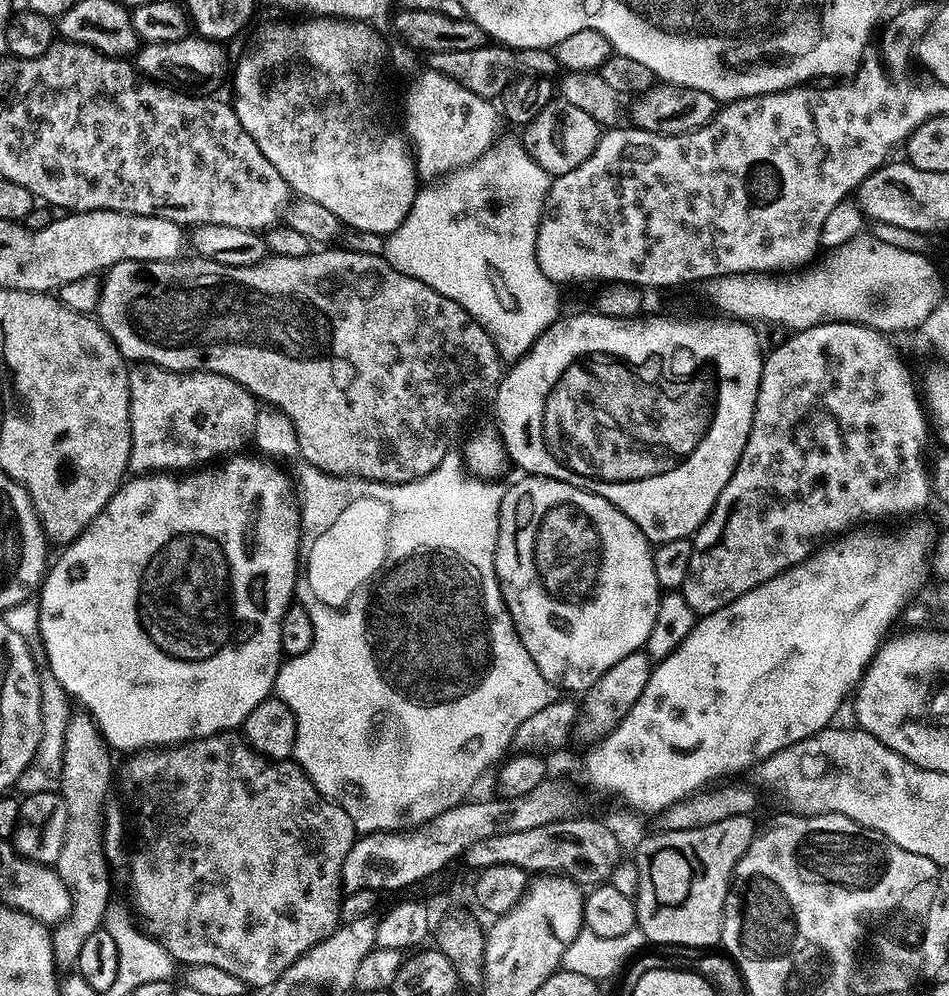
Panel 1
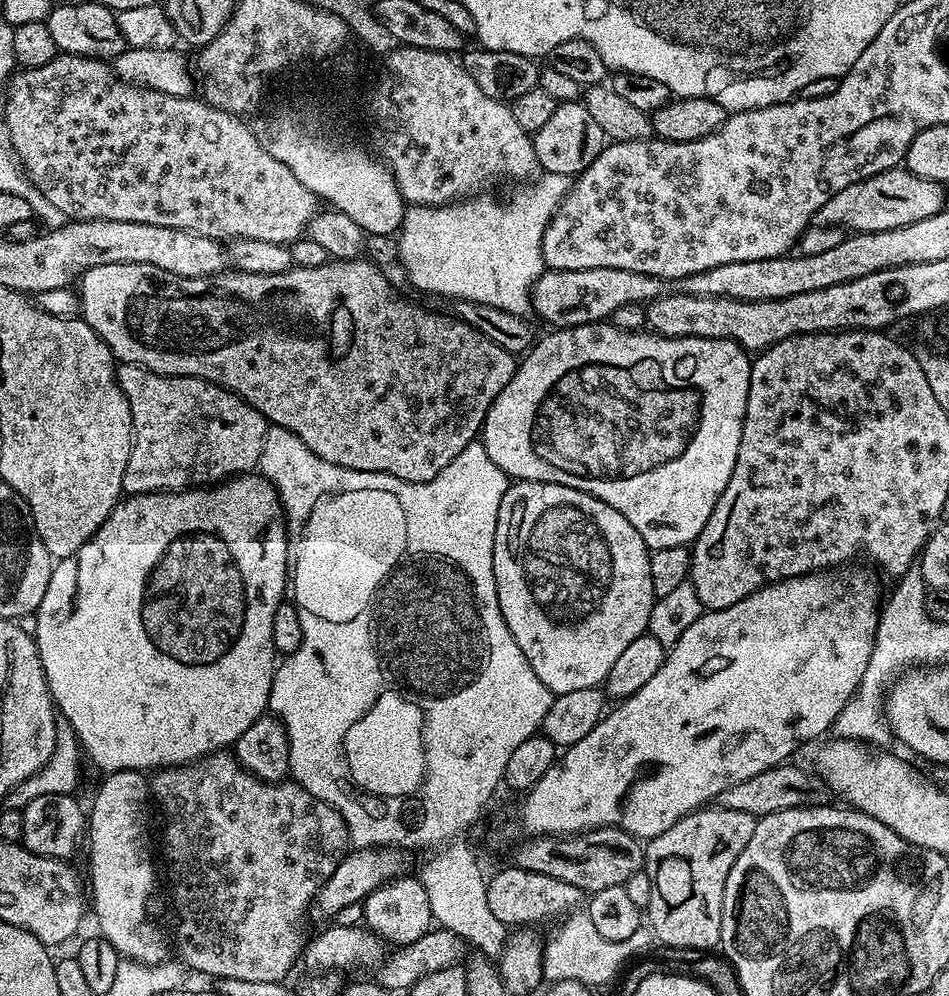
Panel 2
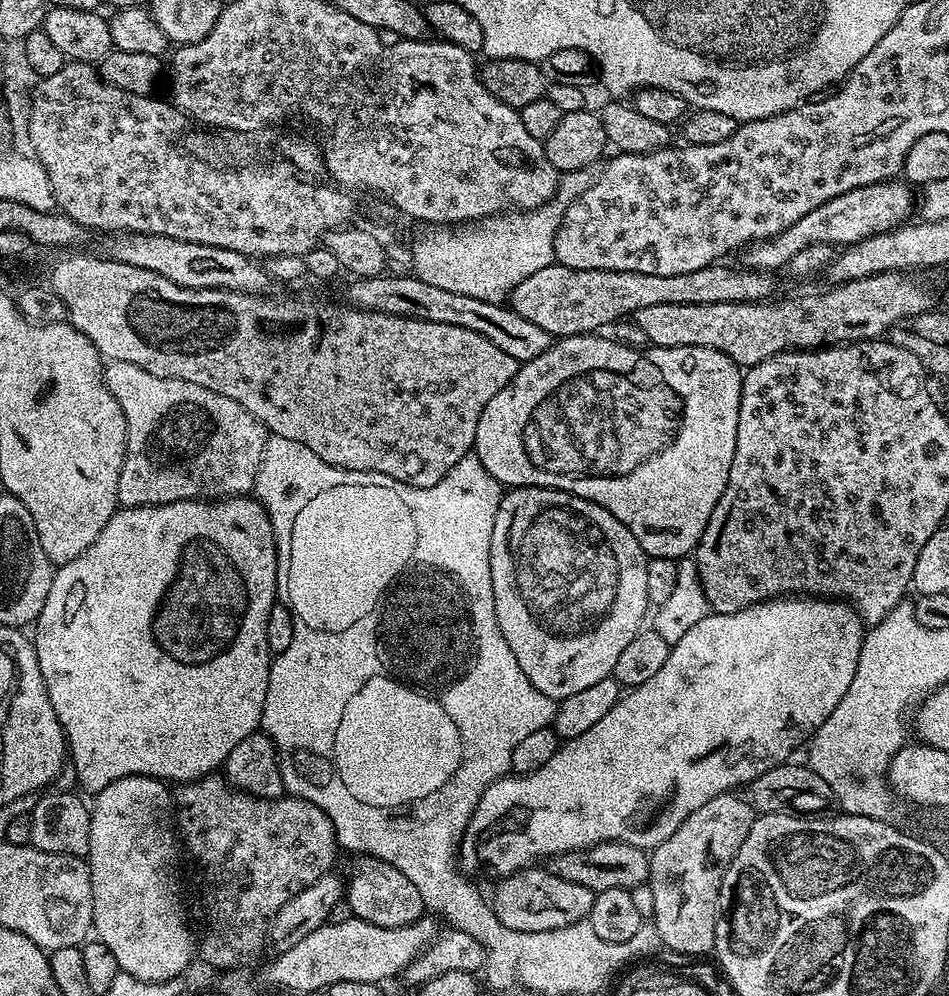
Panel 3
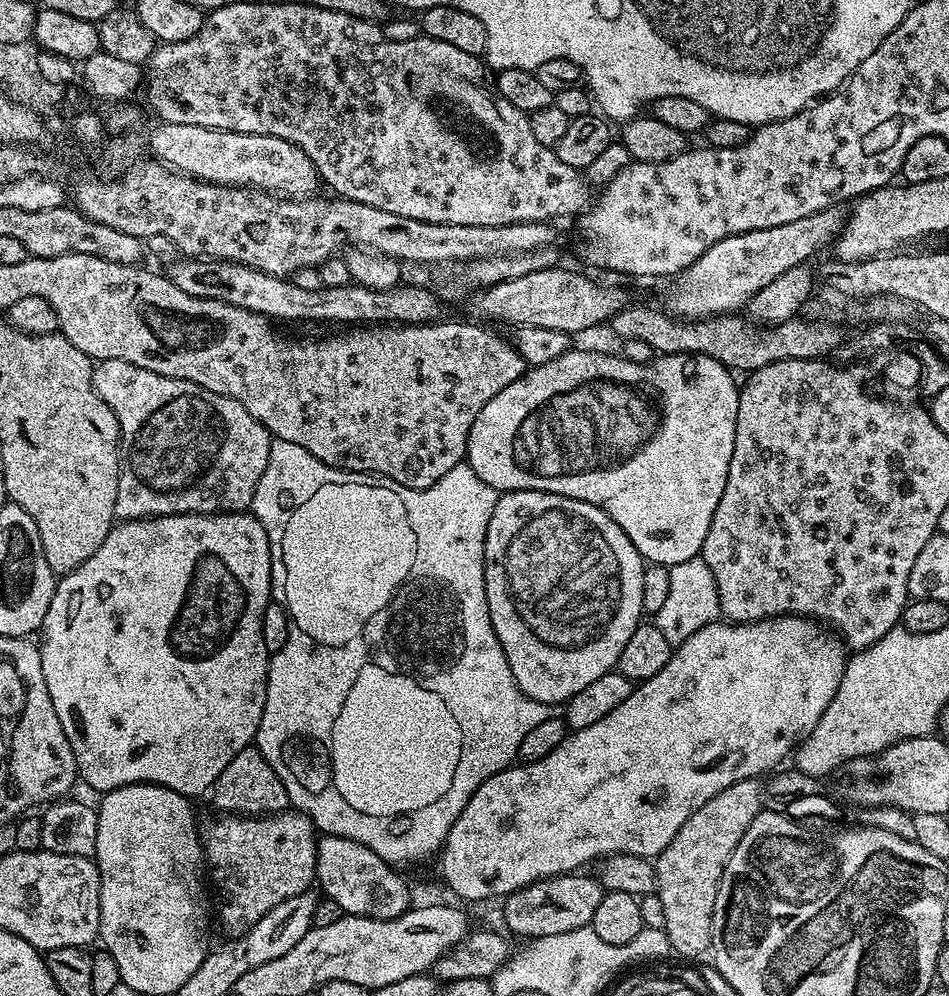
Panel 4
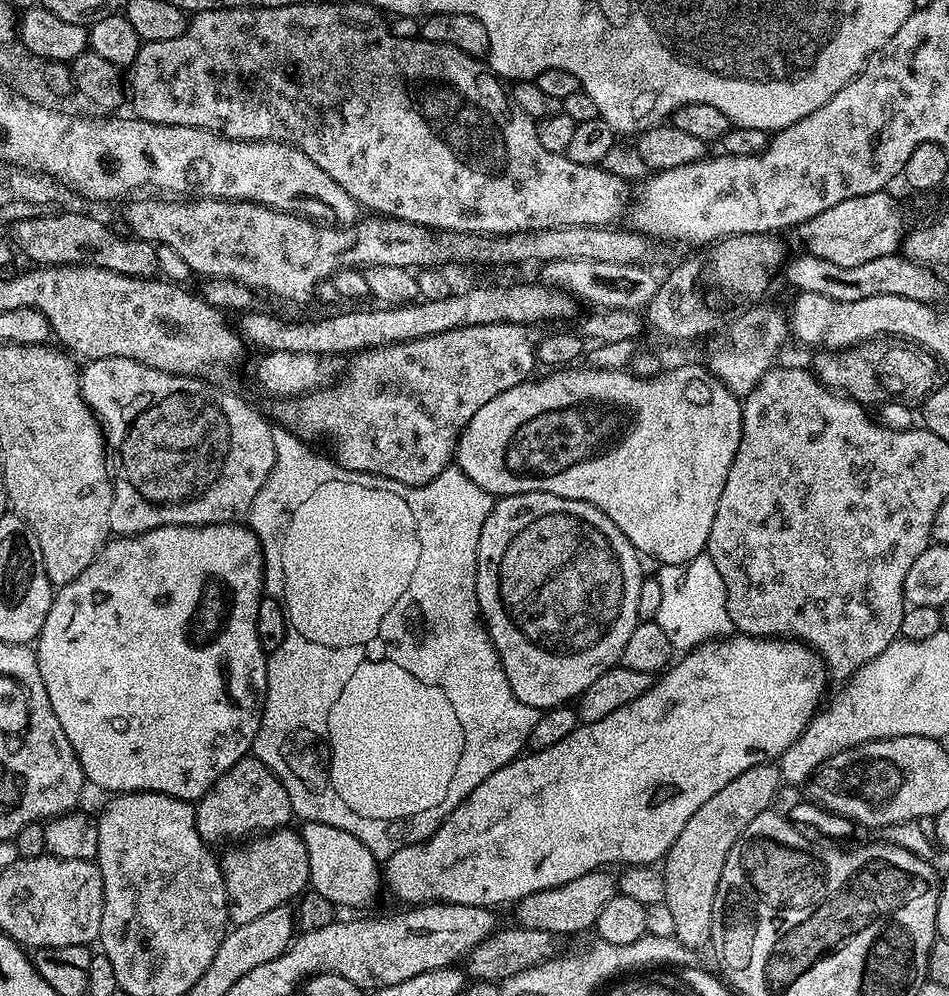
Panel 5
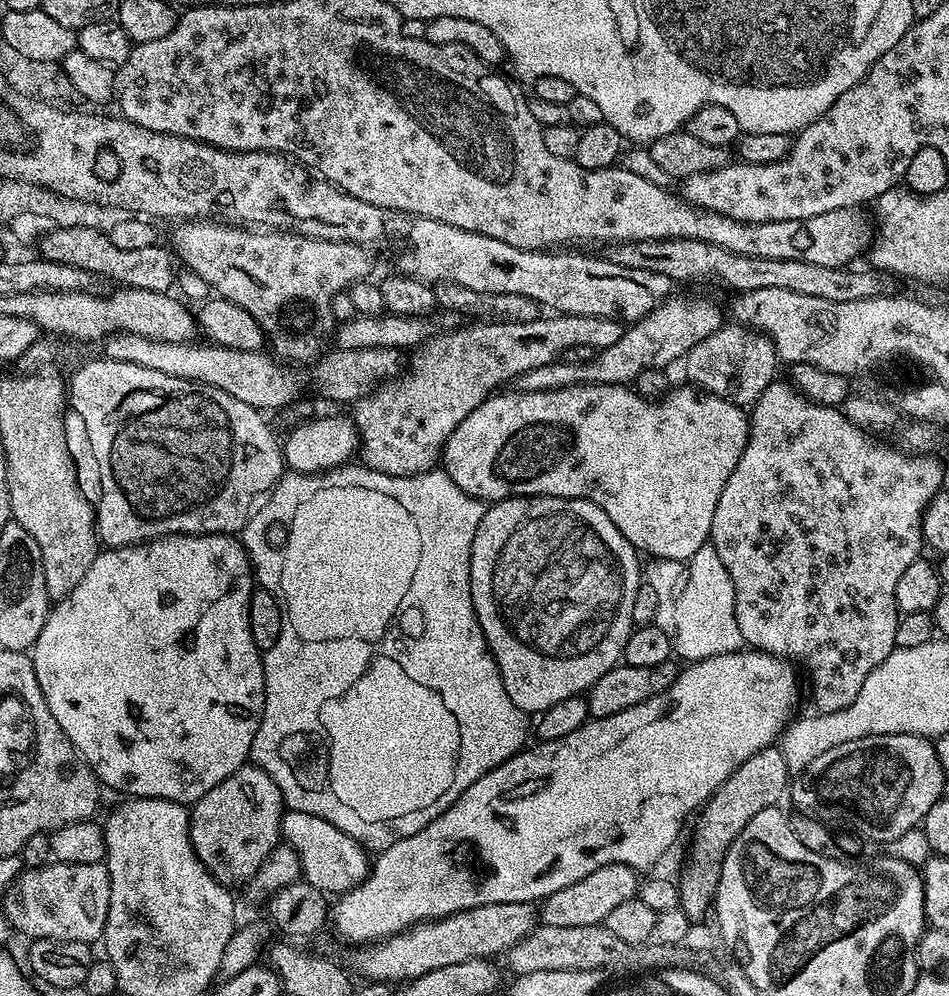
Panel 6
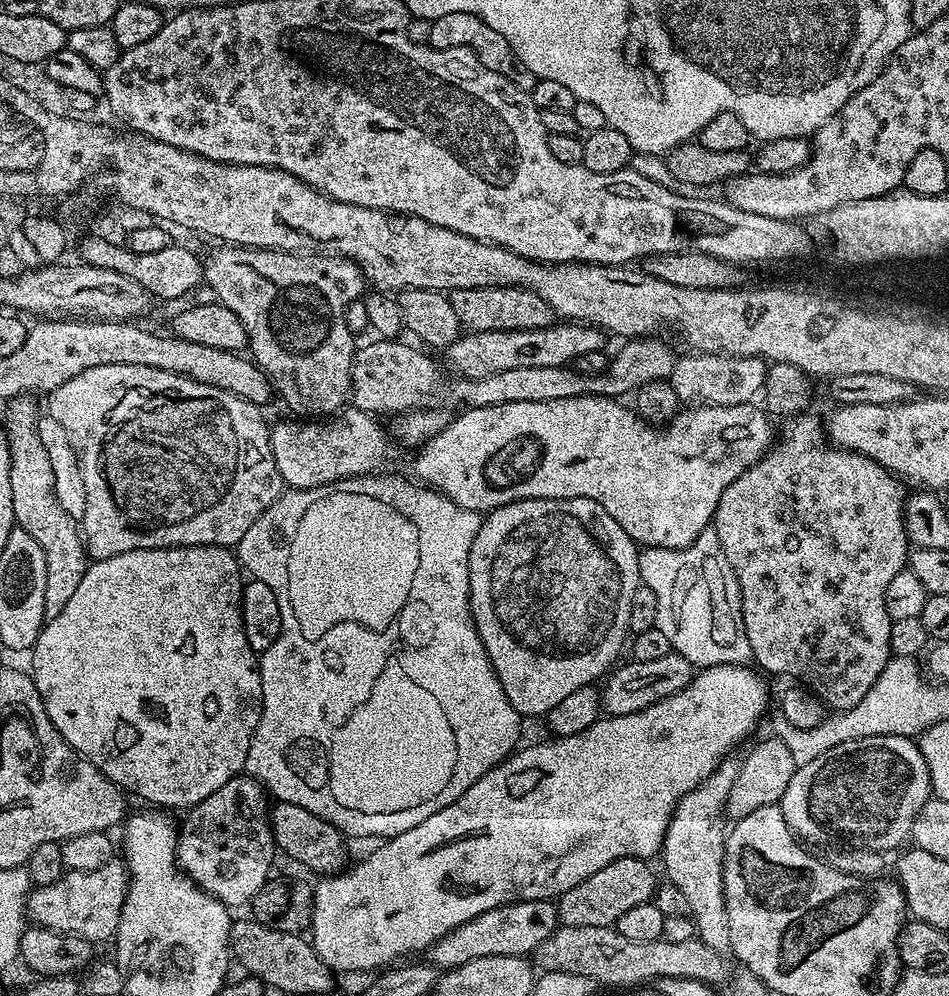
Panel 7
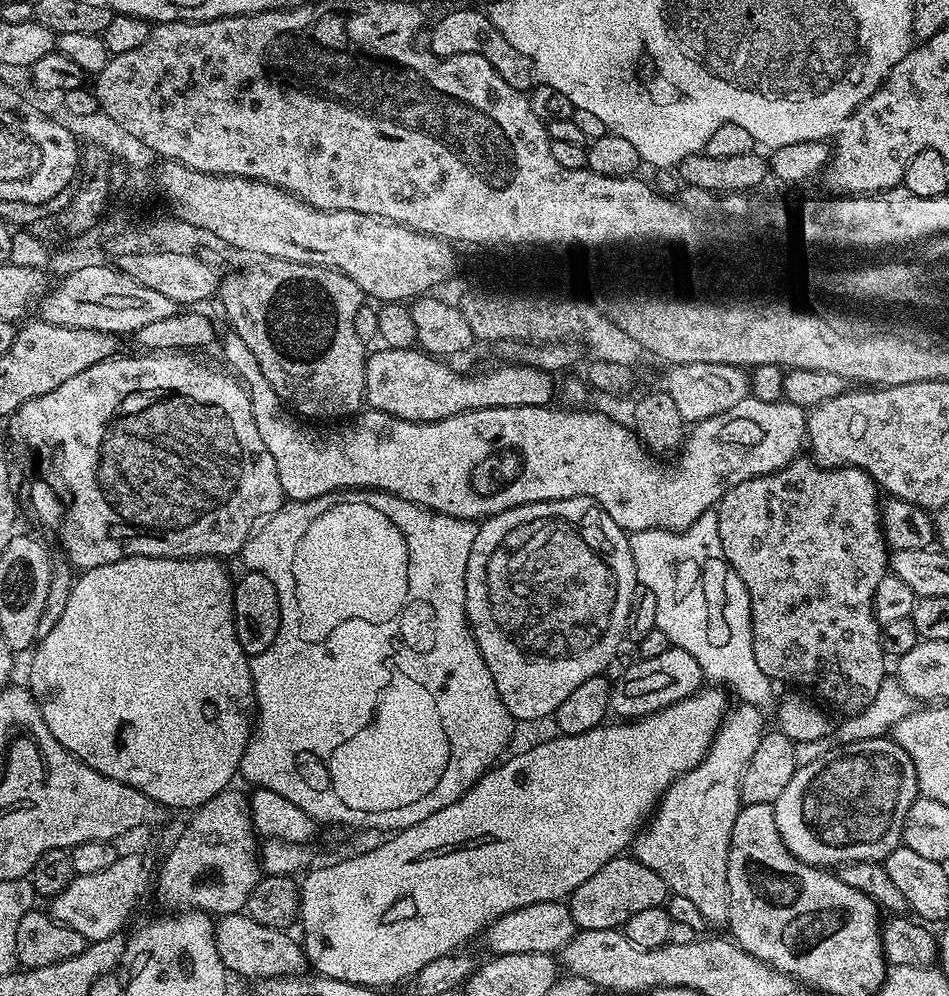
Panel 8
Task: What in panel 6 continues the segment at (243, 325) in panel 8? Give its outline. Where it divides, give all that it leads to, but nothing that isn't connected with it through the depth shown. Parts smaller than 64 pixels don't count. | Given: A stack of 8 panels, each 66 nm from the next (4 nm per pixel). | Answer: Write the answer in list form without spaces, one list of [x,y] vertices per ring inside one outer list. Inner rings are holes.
[[[207,219],[186,220],[173,228],[176,229],[172,232],[170,244],[179,263],[183,267],[185,264],[202,283],[209,284],[217,297],[242,306],[242,310],[246,310],[246,314],[258,322],[270,348],[272,344],[271,351],[281,361],[296,366],[320,359],[338,327],[334,311],[331,310],[335,295],[347,290],[354,282],[365,279],[372,268],[369,249],[359,244],[310,240],[307,236],[287,230],[245,230],[235,224],[209,222]]]

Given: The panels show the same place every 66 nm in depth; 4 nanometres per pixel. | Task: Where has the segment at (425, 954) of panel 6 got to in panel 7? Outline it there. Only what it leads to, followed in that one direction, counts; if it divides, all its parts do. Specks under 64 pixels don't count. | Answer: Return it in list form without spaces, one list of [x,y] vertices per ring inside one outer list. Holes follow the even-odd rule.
[[[519,900],[513,904],[503,904],[494,910],[486,910],[472,918],[462,926],[450,930],[450,934],[432,945],[430,949],[431,963],[437,969],[457,968],[474,958],[490,958],[491,956],[523,956],[535,953],[546,938],[550,938],[560,924],[560,916],[556,912],[555,903],[551,900]]]

